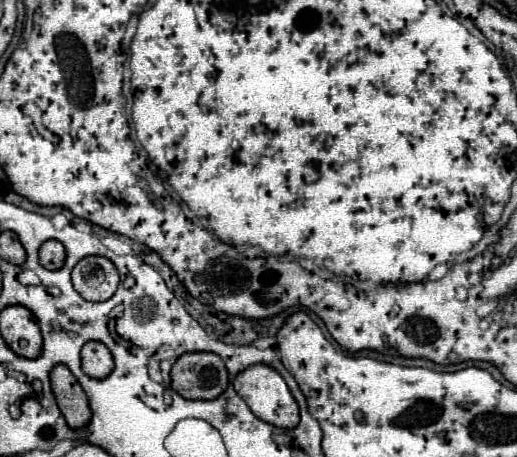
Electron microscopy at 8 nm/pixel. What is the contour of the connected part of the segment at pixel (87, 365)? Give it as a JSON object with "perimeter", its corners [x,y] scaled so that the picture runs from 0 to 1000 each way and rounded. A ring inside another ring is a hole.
{"perimeter":[[[168,746],[157,764],[161,812],[180,829],[199,829],[219,812],[219,781],[191,746]]]}

